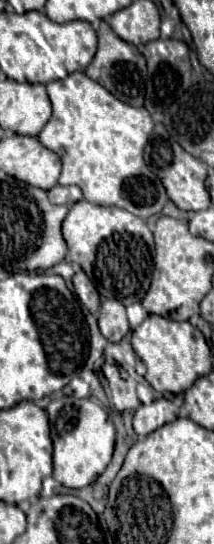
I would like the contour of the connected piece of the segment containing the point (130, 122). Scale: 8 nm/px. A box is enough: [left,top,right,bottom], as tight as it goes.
[38,71,168,217]

